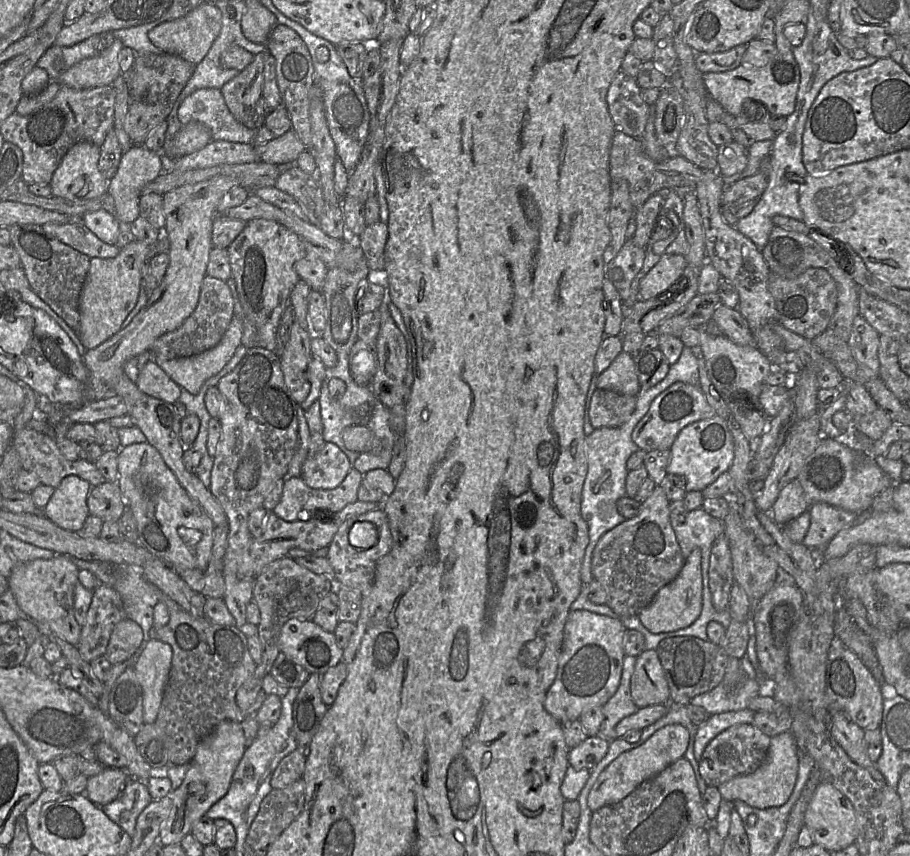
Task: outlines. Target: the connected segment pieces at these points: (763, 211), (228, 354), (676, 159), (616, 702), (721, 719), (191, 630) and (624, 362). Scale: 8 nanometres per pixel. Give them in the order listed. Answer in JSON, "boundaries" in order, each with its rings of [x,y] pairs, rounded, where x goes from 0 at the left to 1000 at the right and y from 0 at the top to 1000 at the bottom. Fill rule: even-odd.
{"boundaries":[[[[859,200],[855,210],[844,207],[844,216],[834,230],[827,245],[812,256],[808,265],[822,277],[834,291],[844,283],[845,275],[852,264],[848,256],[853,251],[882,256],[882,248],[877,237],[878,215],[882,208]]],[[[257,368],[242,400],[234,407],[210,417],[189,421],[167,415],[184,438],[210,460],[216,460],[225,445],[241,436],[266,402],[267,379]]],[[[676,153],[669,182],[669,204],[671,210],[684,209],[690,215],[692,232],[696,242],[705,241],[720,225],[731,225],[736,221],[760,220],[774,207],[773,199],[752,183],[738,180],[727,188],[718,188],[708,178],[703,162]]],[[[687,765],[679,805],[662,825],[664,840],[658,852],[658,859],[668,864],[676,863],[675,852],[677,847],[685,839],[699,833],[701,829],[692,811],[692,797],[698,773],[699,768]]],[[[819,828],[781,835],[773,847],[767,848],[763,864],[764,887],[768,889],[779,867],[796,853],[810,846],[826,846],[829,833]]],[[[165,681],[165,687],[182,706],[187,717],[182,730],[168,730],[164,737],[166,746],[185,751],[189,756],[188,782],[171,840],[171,845],[186,862],[187,893],[208,891],[214,883],[220,866],[246,841],[265,846],[273,873],[284,857],[286,845],[282,842],[282,832],[293,812],[287,806],[271,829],[265,829],[259,821],[262,805],[277,790],[282,778],[274,762],[271,743],[258,730],[237,729],[226,720],[213,721],[170,683]]],[[[684,410],[657,440],[656,453],[700,463],[704,450],[699,436],[696,415]]]]}

